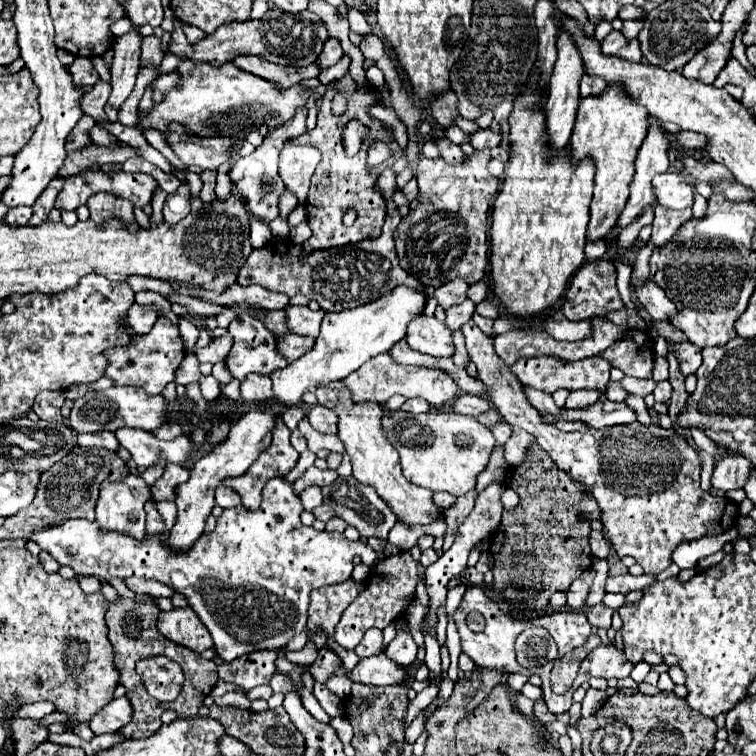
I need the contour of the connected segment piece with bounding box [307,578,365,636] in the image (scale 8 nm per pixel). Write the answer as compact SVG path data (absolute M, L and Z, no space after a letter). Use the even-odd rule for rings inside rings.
M349 578L343 584L317 588L315 592L311 592L307 630L313 632L313 628L321 628L323 632L327 632L327 636L331 636L343 610L355 600L355 596L359 596L363 588L363 582Z

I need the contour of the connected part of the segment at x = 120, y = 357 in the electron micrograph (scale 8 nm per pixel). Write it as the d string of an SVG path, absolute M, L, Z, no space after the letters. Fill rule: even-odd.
M159 318L149 334L137 336L127 348L111 348L105 352L105 356L109 360L105 376L115 380L115 384L119 386L139 386L149 396L155 396L161 394L161 390L169 382L175 380L175 370L185 358L185 350L179 336L179 328L167 318Z

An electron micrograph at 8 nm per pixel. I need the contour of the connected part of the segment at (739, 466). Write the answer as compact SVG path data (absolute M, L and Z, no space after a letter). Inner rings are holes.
M725 456L723 460L717 460L717 466L711 478L711 486L723 492L743 488L743 484L749 478L749 470L751 470L751 462L747 458Z

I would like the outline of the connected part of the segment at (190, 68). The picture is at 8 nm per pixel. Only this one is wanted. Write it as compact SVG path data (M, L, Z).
M181 60L175 70L181 76L177 88L171 88L159 104L153 104L147 116L139 114L139 122L135 126L137 130L143 132L153 128L165 134L171 122L181 124L187 134L195 134L201 138L231 136L253 126L269 126L269 130L273 130L291 120L295 110L299 106L305 106L309 98L307 88L303 88L301 84L295 84L283 94L271 82L243 72L241 68L235 68L235 64L215 68L211 64L197 66L191 60Z

